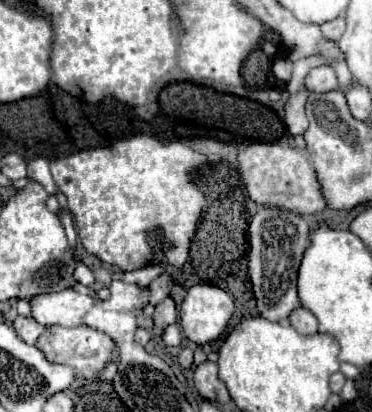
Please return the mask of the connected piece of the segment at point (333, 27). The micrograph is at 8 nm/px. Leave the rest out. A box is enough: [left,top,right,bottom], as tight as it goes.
[321,16,345,40]

